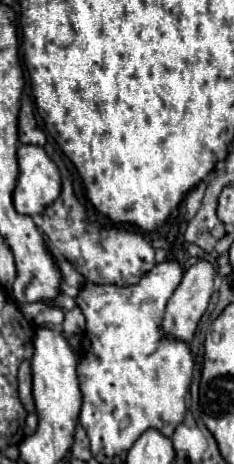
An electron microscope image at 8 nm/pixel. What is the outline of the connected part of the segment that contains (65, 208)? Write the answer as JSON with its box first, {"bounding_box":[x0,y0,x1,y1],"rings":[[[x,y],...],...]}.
{"bounding_box":[42,159,154,285],"rings":[[[54,159],[62,171],[62,193],[60,197],[42,213],[42,233],[48,237],[50,245],[66,257],[88,281],[100,285],[134,285],[154,267],[154,249],[144,239],[142,233],[124,227],[108,227],[100,223],[90,223],[84,205],[74,193],[74,171],[64,159]]]}

